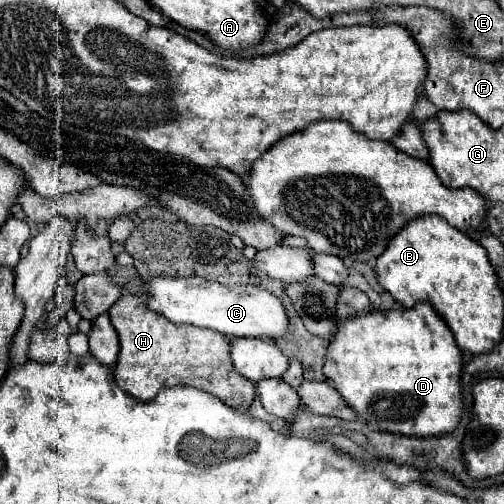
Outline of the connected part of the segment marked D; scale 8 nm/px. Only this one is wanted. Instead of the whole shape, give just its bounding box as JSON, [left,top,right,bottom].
[324,302,464,438]

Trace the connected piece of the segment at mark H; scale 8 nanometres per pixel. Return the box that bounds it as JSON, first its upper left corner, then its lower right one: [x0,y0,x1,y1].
[108,294,256,412]

